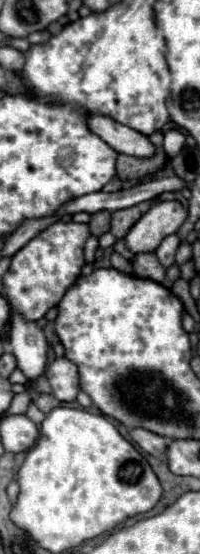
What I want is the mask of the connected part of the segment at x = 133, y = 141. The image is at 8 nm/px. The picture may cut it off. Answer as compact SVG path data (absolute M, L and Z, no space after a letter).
M91 113L87 117L87 121L89 121L87 123L89 131L95 133L97 137L101 137L117 153L135 155L135 157L151 157L155 151L155 147L143 133L139 133L127 125L121 125L111 117Z

